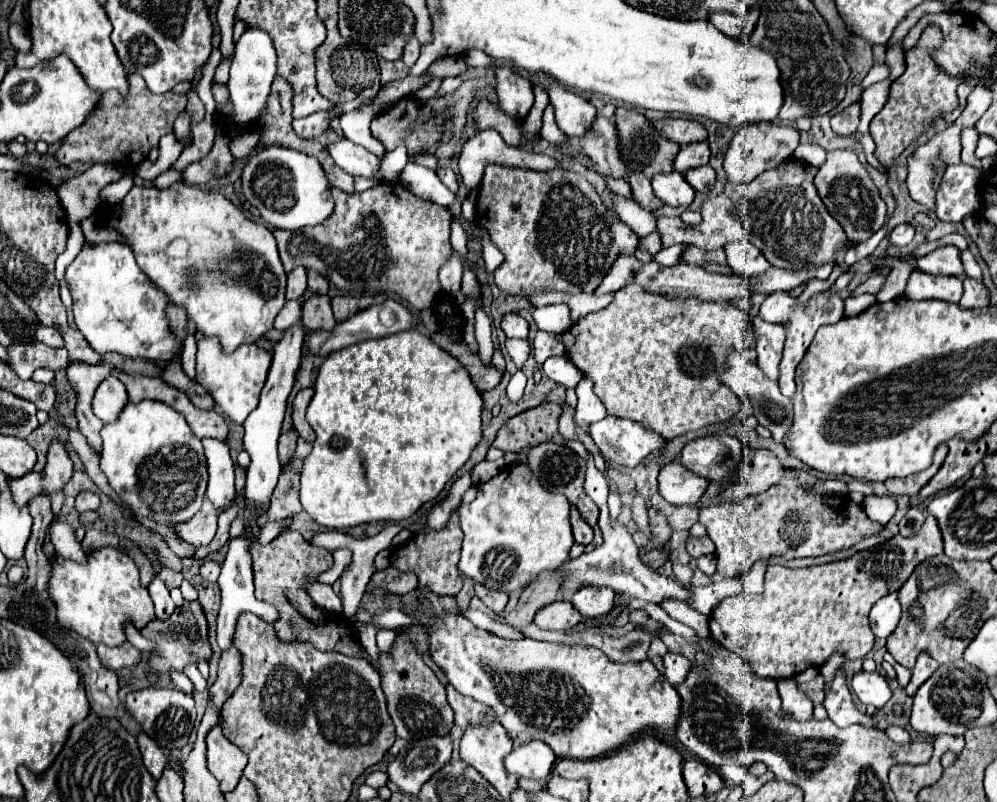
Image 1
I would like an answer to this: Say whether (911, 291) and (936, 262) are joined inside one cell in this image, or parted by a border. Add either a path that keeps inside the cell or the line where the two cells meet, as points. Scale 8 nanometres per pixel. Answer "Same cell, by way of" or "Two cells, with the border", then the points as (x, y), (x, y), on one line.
Two cells, with the border (916, 266), (919, 270), (922, 270), (924, 273), (927, 274), (956, 276), (962, 279)

